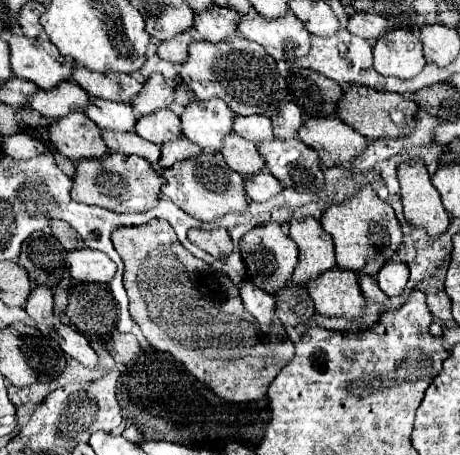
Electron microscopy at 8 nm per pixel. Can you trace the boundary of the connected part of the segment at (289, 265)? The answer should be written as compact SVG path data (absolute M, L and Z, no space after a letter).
M278 223L260 225L252 231L248 231L240 241L240 253L246 263L246 277L250 283L260 287L266 293L276 293L290 281L296 265L298 265L298 247L296 243L284 233L284 229Z

